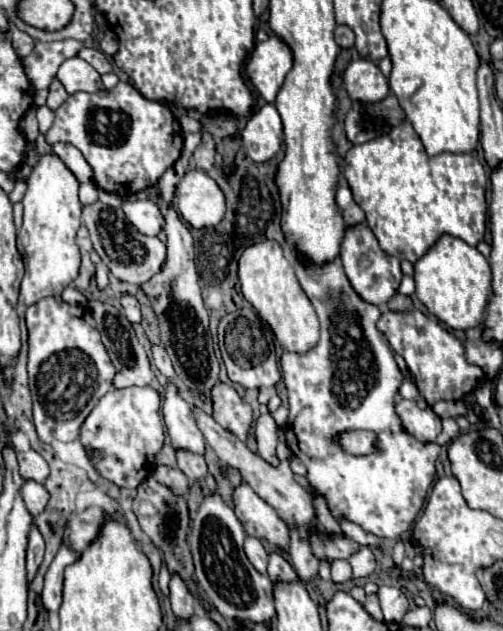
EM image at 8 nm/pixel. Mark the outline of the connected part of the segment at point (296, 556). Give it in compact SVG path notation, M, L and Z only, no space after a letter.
M201 409L199 411L199 429L201 433L205 435L205 439L209 441L209 445L215 449L215 453L219 455L219 459L229 465L229 467L235 467L241 471L241 477L253 487L253 491L263 499L267 501L271 507L277 509L277 513L281 515L281 519L285 519L285 523L289 523L291 527L291 549L289 549L289 555L291 555L291 565L295 567L297 571L297 577L303 585L307 583L313 583L315 577L317 577L317 569L319 569L319 561L313 557L313 553L309 551L309 545L305 543L307 539L307 531L311 529L311 523L315 521L315 511L313 511L313 505L311 505L311 497L309 493L293 479L293 471L289 467L289 461L291 459L285 459L279 463L279 467L273 467L269 465L267 461L263 461L259 455L251 453L247 449L247 445L243 441L239 441L231 431L225 431L213 417L205 415Z

